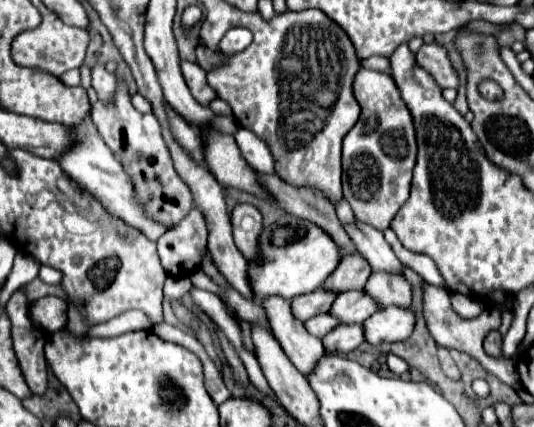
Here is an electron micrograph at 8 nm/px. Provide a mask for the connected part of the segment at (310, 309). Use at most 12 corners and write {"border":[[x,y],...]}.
{"border":[[326,289],[292,299],[292,313],[300,321],[328,313],[336,293]]}

